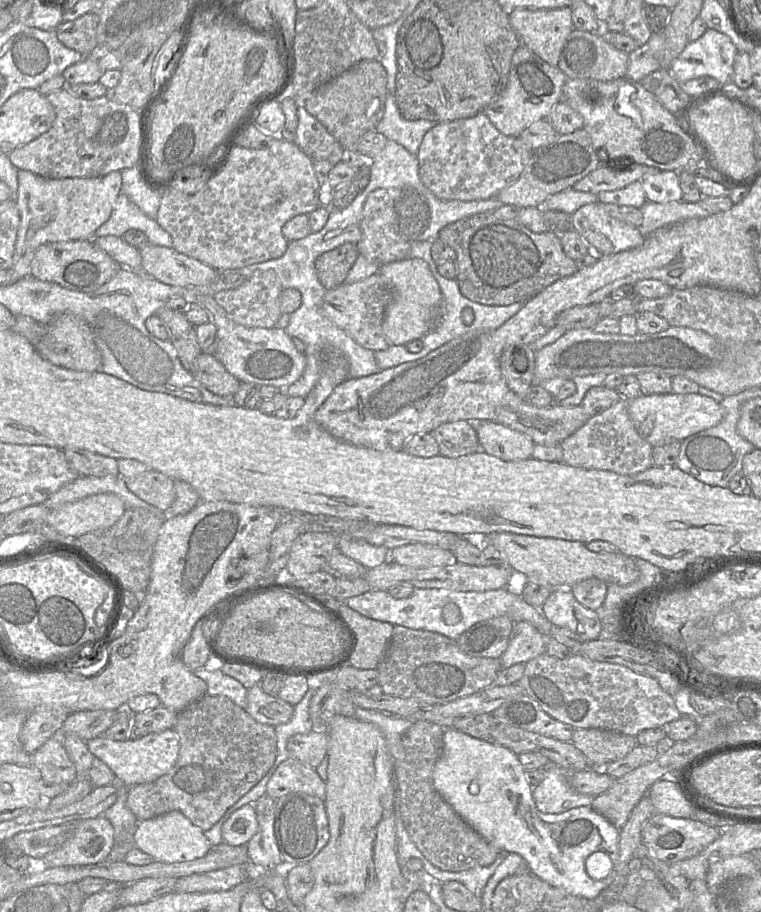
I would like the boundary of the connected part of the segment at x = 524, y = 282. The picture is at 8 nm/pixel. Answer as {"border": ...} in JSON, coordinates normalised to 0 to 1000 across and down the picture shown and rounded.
{"border":[[[644,232],[589,246],[578,252],[573,263],[599,276],[599,308],[606,321],[636,334],[690,332],[729,308],[760,296],[756,286],[741,277],[736,257],[702,255],[679,240],[654,240]]]}

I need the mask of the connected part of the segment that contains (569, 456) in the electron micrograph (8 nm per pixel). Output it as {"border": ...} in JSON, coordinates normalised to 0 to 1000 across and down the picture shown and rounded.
{"border":[[[816,436],[788,454],[778,456],[737,486],[737,507],[766,514],[798,515],[833,521],[857,511],[858,489],[836,473],[825,454],[825,439]]]}

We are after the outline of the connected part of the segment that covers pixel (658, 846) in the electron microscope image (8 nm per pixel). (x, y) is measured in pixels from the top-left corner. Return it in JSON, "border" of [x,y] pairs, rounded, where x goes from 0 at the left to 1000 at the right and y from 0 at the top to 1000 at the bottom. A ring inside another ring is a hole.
{"border":[[[859,891],[844,908],[842,924],[852,930],[857,939],[882,948],[919,938],[946,914],[946,910],[941,907],[930,906],[907,897],[886,897]]]}

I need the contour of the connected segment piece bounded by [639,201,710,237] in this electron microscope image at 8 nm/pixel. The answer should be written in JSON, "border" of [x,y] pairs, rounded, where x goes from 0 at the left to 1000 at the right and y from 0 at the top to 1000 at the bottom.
{"border":[[[849,220],[841,231],[845,243],[840,249],[849,260],[861,252],[909,239],[925,239],[933,234],[925,229],[920,221],[884,220],[878,223],[862,223]]]}

